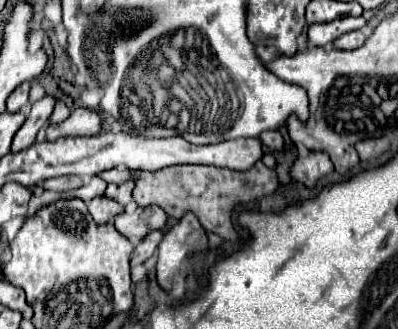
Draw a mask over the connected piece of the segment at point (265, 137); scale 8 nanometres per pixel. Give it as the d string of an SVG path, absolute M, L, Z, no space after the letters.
M264 131L262 135L260 135L260 141L268 147L268 149L282 149L284 147L284 139L282 139L282 135L280 135L280 131Z

